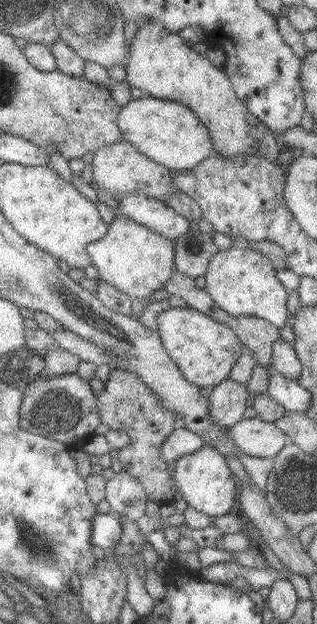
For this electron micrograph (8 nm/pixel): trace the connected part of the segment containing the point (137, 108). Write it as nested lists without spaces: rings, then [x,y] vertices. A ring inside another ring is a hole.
[[[150,95],[133,99],[124,106],[120,125],[127,141],[136,144],[149,159],[173,171],[197,169],[216,154],[216,142],[208,124],[189,105]]]

